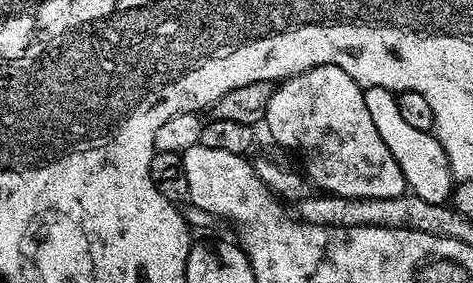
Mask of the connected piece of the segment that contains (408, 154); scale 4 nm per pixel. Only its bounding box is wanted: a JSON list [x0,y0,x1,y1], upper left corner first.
[364,87,455,204]

